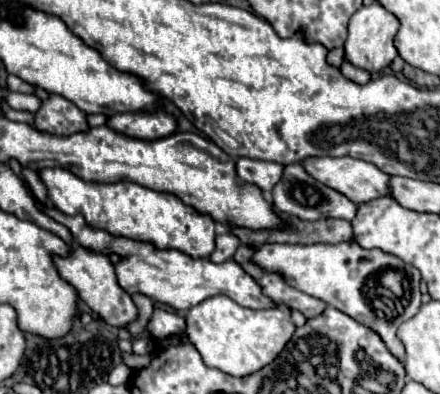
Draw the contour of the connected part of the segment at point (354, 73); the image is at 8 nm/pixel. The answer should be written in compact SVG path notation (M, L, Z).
M344 61L340 69L342 69L342 73L344 73L348 79L352 79L352 81L356 81L356 83L368 83L370 77L372 77L370 71L360 69L360 67L354 67L354 65L350 65L348 61Z

